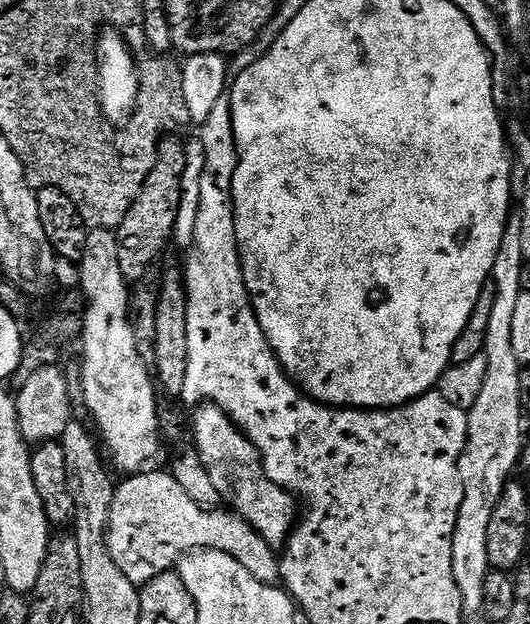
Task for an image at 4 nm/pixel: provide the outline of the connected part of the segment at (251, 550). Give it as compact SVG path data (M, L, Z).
M140 471L116 484L109 511L109 555L121 567L125 579L142 587L149 579L174 570L184 553L212 549L237 559L253 579L266 585L280 584L279 561L271 558L272 550L247 526L243 517L223 507L212 511L193 503L170 472L147 472Z

